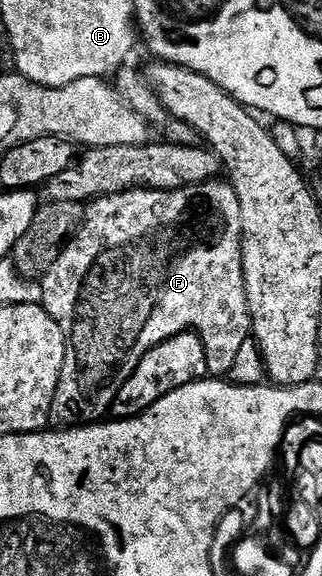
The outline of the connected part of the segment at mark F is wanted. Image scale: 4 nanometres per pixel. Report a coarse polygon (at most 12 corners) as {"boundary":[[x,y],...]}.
{"boundary":[[236,190],[85,205],[41,277],[50,407],[97,424],[193,330],[229,377],[252,325]]}

